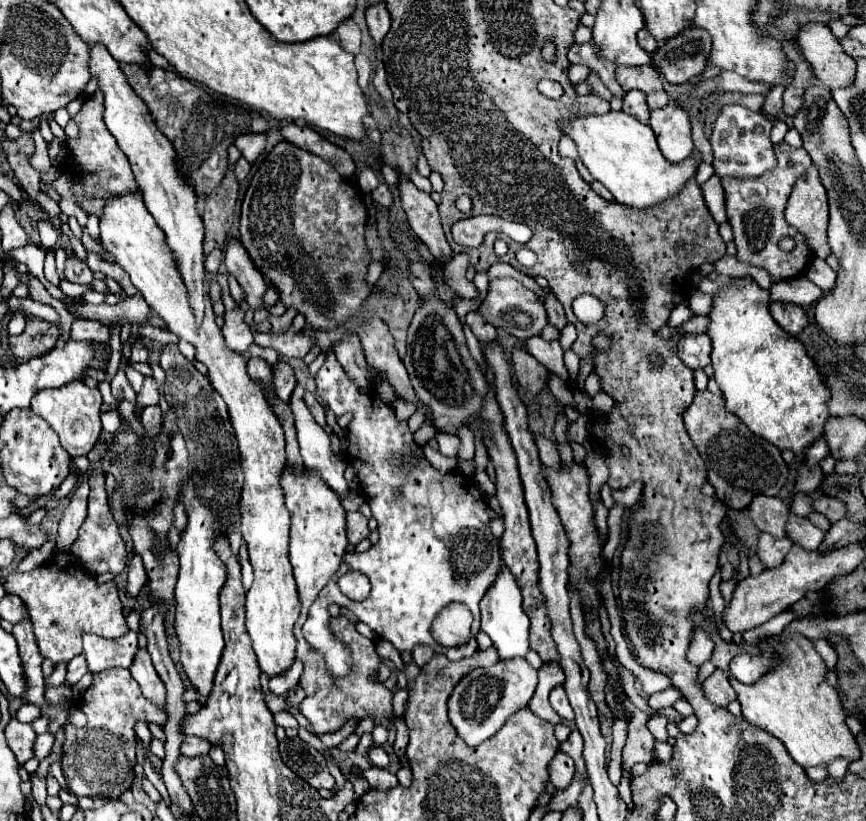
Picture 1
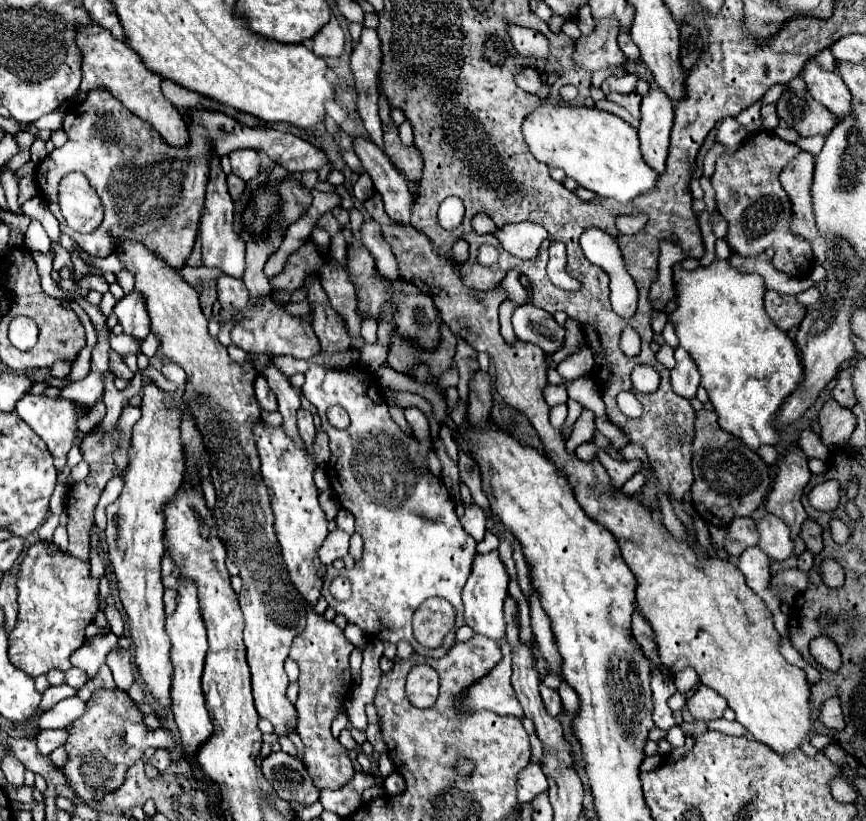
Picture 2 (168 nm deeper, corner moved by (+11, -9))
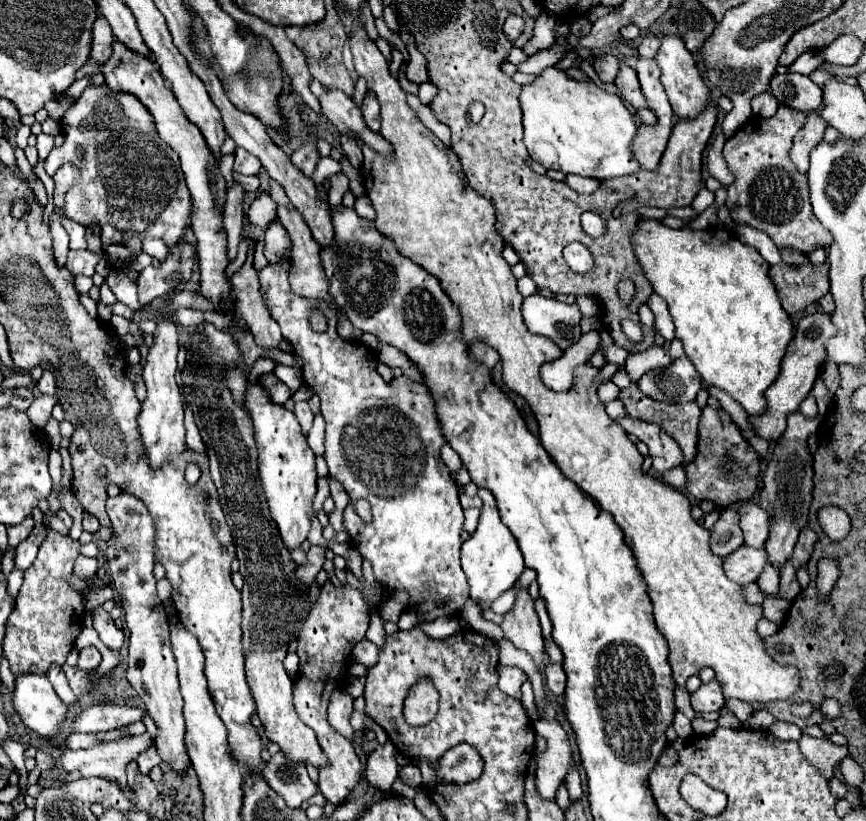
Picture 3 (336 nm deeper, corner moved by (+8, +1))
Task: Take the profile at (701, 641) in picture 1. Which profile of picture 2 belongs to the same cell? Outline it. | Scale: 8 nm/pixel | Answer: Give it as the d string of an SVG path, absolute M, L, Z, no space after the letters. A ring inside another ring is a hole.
M685 668L685 670L675 674L675 686L677 686L679 692L693 688L697 682L699 682L699 678L697 678L697 672L693 668Z

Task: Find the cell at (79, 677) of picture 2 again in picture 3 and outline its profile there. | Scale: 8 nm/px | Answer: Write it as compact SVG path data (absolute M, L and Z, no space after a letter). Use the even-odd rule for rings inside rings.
M88 646L88 648L82 648L80 650L80 660L78 660L78 666L82 670L94 670L100 666L100 652L94 648L94 646Z

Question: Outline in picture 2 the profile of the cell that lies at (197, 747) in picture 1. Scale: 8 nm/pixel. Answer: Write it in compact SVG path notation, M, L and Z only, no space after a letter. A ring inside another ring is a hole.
M157 750L155 756L153 756L149 762L151 762L159 772L163 772L163 770L167 770L169 764L171 764L171 754L169 754L167 750Z

